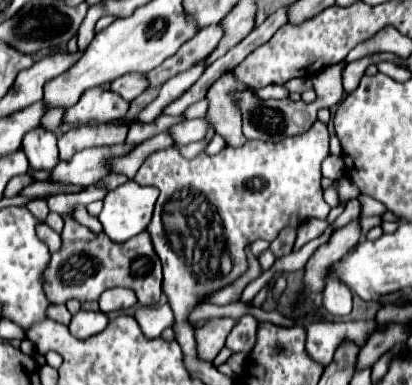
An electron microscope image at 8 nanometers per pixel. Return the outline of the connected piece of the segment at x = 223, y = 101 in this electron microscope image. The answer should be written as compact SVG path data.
M228 72L210 86L208 96L206 96L210 100L208 118L212 126L216 126L216 132L224 136L228 146L244 146L246 142L242 134L240 106L234 98L234 94L240 90L246 90L244 84L238 78L230 76Z

